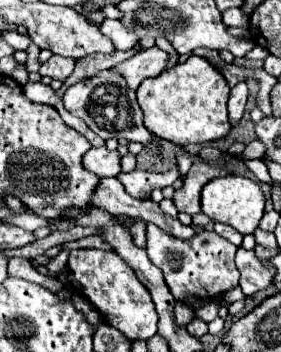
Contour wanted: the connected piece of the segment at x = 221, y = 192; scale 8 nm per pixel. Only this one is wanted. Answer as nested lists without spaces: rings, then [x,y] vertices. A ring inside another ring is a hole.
[[[227,174],[227,176],[219,176],[215,180],[209,180],[203,186],[201,208],[213,222],[223,222],[223,224],[233,226],[241,234],[251,234],[259,226],[259,220],[263,216],[265,196],[259,188],[259,184],[255,184],[253,180],[249,180],[245,176]]]

